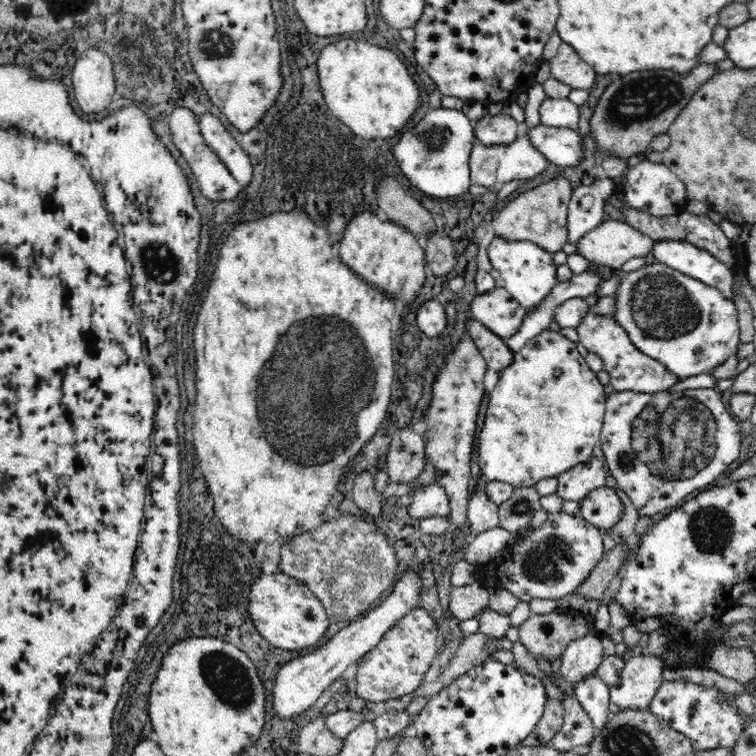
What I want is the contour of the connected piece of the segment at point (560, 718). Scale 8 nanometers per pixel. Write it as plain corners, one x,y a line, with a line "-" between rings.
548,700
546,702
546,708
544,708
544,716
542,720
538,722
538,726
534,728
534,732
518,744
518,748
522,746
550,746
552,738
560,732
560,728
564,726
564,716
566,716
566,708
564,704
560,704
558,700

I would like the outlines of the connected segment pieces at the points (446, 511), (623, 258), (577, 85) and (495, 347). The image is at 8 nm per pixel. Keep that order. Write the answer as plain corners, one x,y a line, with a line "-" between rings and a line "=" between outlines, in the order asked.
434,484
418,486
412,492
412,496
406,498
406,508
408,508
410,516
412,518
418,518
418,520
444,518
444,516
450,520
450,514
452,514
448,494
438,484
436,486
=
608,220
602,222
598,228
590,230
578,242
576,254
588,258
590,270
598,268
620,270
630,258
648,256
654,250
654,244
656,240
642,234
628,222
=
562,42
558,56
550,60
550,72
556,80
572,86
574,90
592,92
598,86
598,72
594,66
582,60
582,56
570,44
=
468,320
466,332
468,332
466,336
478,346
478,350
482,352
482,356
488,364
488,372
484,378
484,390
492,392
496,388
496,384
500,382
500,372
504,372
514,362
516,354
508,348
506,340
500,340
498,336
494,336
478,320

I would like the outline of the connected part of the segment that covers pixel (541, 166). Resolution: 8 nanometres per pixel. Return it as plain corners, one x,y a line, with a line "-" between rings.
524,130
518,132
518,140
512,144
498,144
498,146
486,146
480,140
476,140
472,154
470,154
470,172
472,172
472,184
478,186
486,186
492,190
498,190
500,186
504,186
510,180
530,180
536,178
538,174
542,174
546,170
548,158
544,154
540,154
532,140
528,138
528,134

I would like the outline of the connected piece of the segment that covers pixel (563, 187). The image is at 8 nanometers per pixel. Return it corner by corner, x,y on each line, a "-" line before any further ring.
564,176
520,194
516,200
508,202
504,210
496,212
492,220
496,236
508,238
508,240
534,242
540,248
548,250
550,254
560,252
568,242
568,206
570,206
572,194
574,192
570,188
570,182

